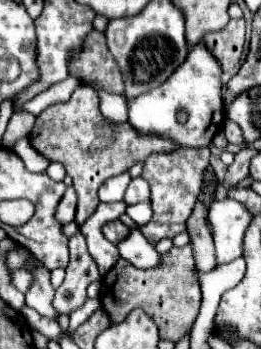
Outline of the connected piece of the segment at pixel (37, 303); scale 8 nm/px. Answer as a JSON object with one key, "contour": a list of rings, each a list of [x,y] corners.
{"contour":[[[29,258],[25,262],[25,270],[33,276],[33,282],[25,294],[25,302],[29,308],[37,310],[41,316],[45,318],[51,318],[51,320],[57,320],[59,314],[53,310],[51,306],[51,300],[53,300],[53,286],[49,282],[49,272],[45,270],[45,266],[37,260],[37,258]]]}

